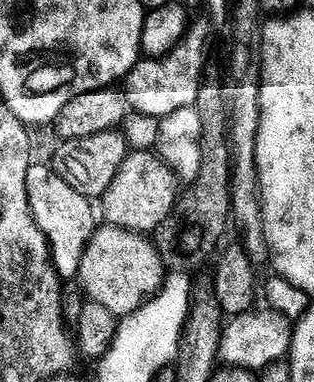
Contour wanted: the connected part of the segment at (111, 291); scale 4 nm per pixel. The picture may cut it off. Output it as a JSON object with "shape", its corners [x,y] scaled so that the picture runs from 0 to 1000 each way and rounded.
{"shape":[[[325,589],[299,610],[258,683],[252,746],[268,777],[280,788],[328,796],[341,817],[401,827],[510,767],[532,707],[510,660],[471,628],[449,607],[424,610],[392,594]]]}

